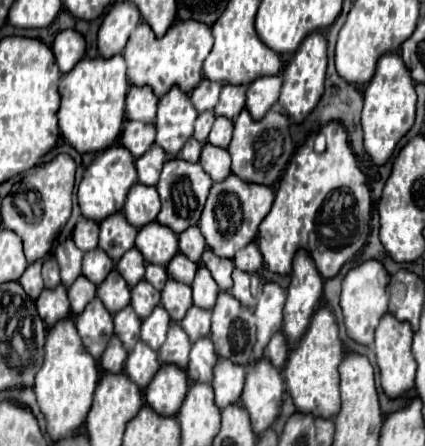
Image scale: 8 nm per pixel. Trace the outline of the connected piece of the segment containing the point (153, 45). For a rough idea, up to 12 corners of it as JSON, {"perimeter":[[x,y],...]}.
{"perimeter":[[194,19],[164,37],[138,23],[124,49],[128,79],[156,97],[202,79],[212,33]]}

